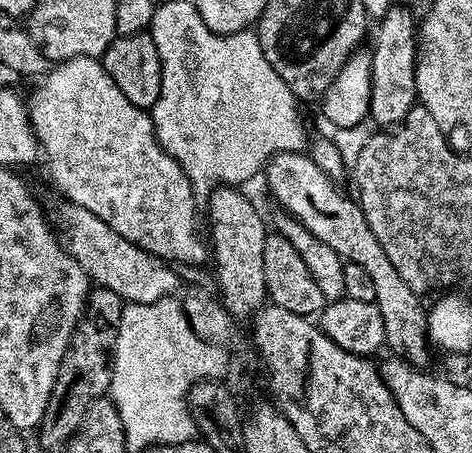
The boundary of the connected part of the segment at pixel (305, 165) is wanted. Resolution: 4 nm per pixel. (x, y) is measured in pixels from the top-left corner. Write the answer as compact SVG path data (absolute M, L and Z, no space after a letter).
M281 152L273 155L267 161L265 167L266 178L267 190L275 197L275 202L279 205L279 208L282 208L301 224L305 224L305 228L309 228L309 232L313 232L313 236L317 236L317 240L323 241L324 244L329 244L329 248L333 248L333 252L337 252L340 258L353 264L361 264L361 268L365 268L366 274L373 279L373 285L377 292L374 301L381 312L381 320L385 320L386 349L394 357L410 362L413 366L420 368L430 367L433 350L429 345L427 336L428 307L426 305L423 306L424 299L416 294L413 288L409 288L409 284L405 284L405 280L401 280L400 274L397 273L397 268L393 268L393 260L389 260L389 256L385 256L385 248L381 248L377 236L373 236L373 228L369 228L358 201L352 195L350 198L349 195L342 194L335 187L338 186L336 179L325 176L325 172L321 172L321 168L317 168L317 164L313 164L313 160L303 152Z

